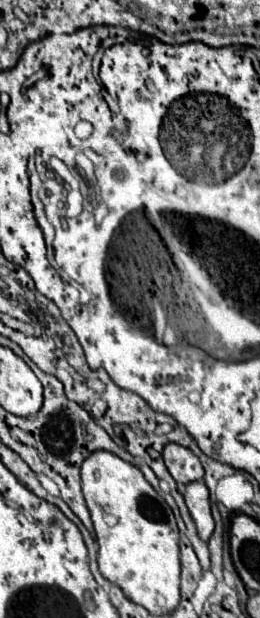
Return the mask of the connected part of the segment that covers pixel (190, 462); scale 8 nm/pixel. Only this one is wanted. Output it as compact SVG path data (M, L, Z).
M168 443L168 447L164 447L164 451L162 451L162 457L164 457L164 463L166 463L170 475L176 479L176 483L188 485L192 481L202 481L204 467L202 467L200 459L186 447Z

